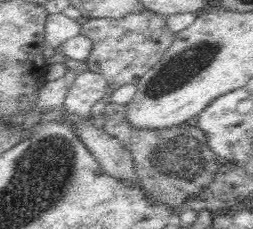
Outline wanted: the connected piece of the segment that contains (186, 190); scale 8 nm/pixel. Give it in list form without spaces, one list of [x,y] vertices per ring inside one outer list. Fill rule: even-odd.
[[[110,102],[102,110],[104,130],[130,151],[136,176],[142,187],[161,203],[176,211],[195,193],[207,189],[220,169],[217,154],[209,148],[207,136],[201,128],[187,122],[166,128],[137,128],[125,118],[125,105]]]

